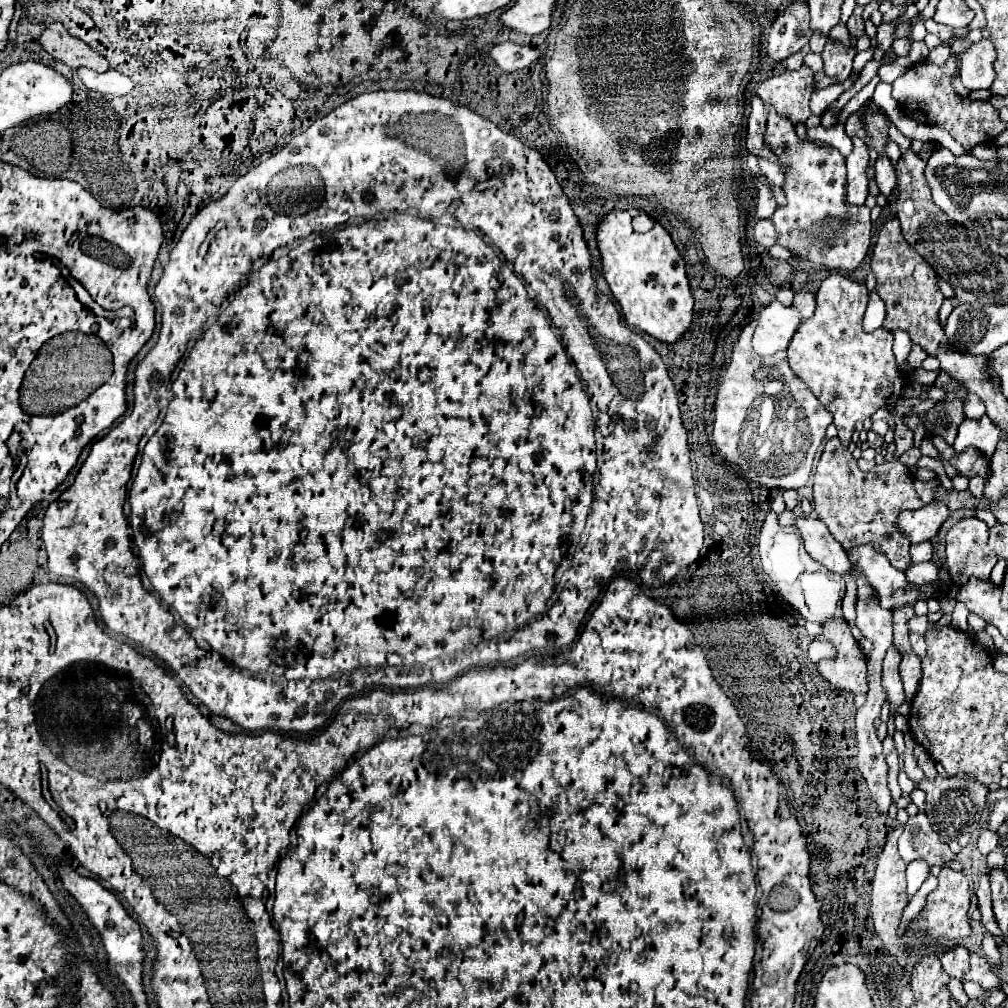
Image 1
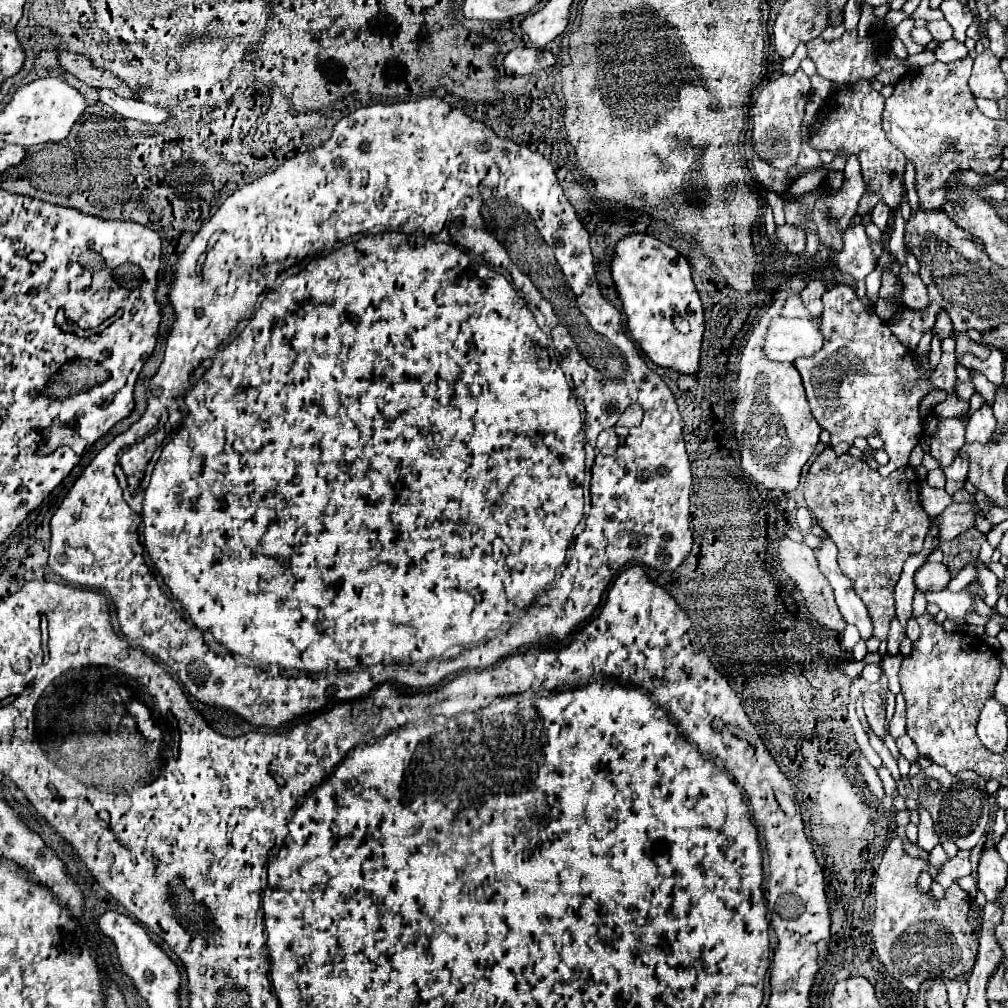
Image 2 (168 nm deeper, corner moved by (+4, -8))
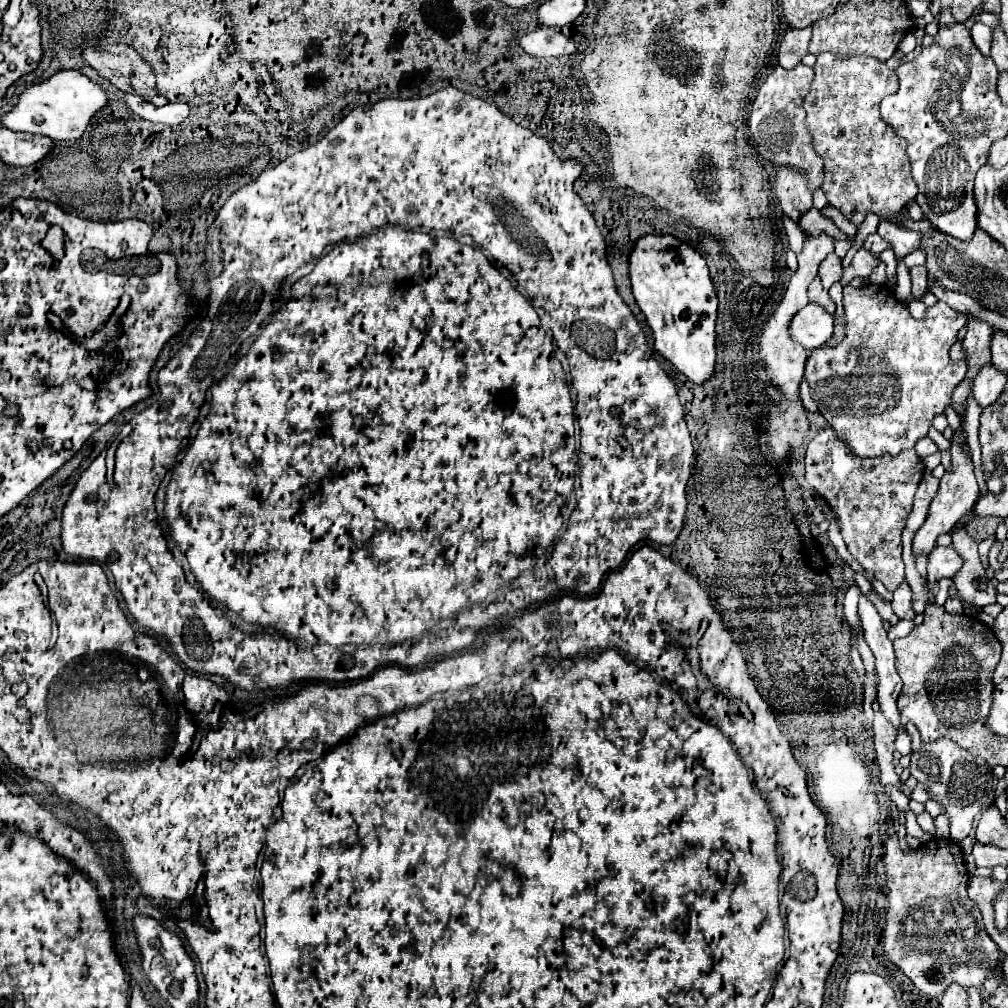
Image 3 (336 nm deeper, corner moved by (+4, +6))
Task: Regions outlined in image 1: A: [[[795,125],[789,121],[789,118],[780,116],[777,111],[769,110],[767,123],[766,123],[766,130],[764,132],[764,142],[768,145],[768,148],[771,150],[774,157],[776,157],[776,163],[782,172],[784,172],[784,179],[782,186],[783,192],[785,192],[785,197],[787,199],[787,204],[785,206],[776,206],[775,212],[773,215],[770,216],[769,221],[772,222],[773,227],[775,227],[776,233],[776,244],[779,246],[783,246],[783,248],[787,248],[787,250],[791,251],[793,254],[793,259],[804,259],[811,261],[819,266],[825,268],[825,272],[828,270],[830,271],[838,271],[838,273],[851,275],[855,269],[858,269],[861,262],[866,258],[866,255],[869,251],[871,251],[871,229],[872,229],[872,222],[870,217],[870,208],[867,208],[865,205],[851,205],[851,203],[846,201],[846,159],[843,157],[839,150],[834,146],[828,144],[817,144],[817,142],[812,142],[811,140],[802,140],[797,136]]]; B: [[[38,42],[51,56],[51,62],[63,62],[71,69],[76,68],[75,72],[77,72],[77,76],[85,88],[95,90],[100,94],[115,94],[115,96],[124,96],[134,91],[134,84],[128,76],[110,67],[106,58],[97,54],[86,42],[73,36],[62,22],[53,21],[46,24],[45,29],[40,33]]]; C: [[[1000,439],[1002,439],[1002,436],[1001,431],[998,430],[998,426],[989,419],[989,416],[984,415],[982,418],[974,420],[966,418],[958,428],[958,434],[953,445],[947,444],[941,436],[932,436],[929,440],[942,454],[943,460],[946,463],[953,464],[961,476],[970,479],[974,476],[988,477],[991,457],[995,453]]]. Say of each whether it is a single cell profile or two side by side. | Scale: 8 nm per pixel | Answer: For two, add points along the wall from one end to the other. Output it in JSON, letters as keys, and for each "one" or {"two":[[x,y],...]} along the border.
{"A":"one","B":{"two":[[109,66],[105,71],[96,71],[86,66],[78,66],[76,68]]},"C":{"two":[[952,445],[958,452],[974,447],[989,461]]}}

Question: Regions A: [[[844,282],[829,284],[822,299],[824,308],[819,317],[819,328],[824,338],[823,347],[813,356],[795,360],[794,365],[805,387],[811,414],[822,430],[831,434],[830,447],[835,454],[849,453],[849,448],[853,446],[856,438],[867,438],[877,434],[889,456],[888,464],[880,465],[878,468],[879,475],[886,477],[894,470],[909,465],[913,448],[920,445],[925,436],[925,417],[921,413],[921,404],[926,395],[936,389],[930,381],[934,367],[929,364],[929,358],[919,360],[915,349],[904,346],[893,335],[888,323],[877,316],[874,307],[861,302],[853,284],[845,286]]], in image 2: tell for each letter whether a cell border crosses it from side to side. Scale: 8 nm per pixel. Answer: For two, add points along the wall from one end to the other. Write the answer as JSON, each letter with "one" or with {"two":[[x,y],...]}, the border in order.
{"A":"one"}

